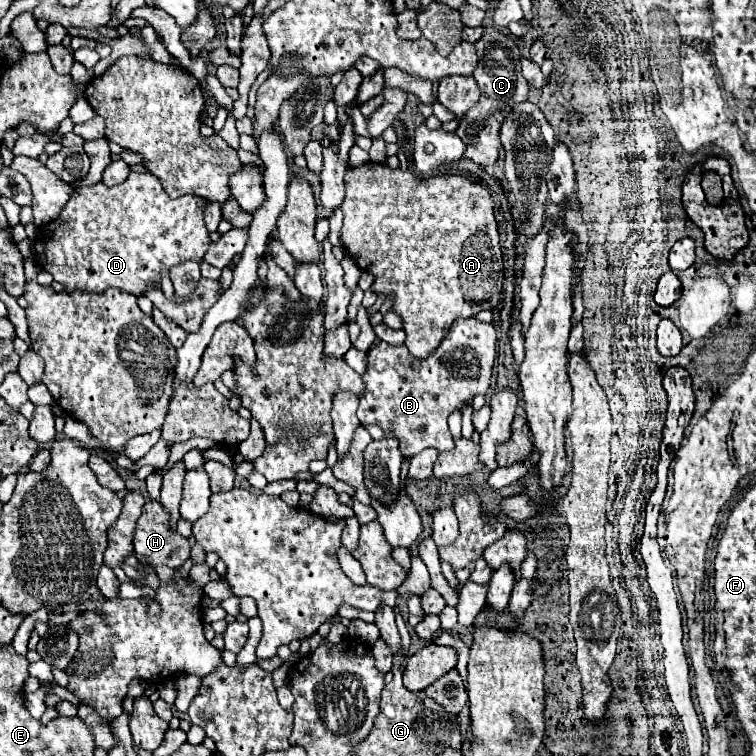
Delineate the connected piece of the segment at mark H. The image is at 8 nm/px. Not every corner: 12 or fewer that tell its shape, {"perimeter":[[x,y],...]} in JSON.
{"perimeter":[[146,501],[132,543],[140,563],[178,569],[188,539]]}

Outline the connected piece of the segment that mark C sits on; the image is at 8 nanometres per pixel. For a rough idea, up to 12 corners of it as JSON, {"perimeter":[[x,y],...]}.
{"perimeter":[[514,39],[476,43],[480,99],[460,117],[464,157],[496,167],[500,125],[530,87]]}

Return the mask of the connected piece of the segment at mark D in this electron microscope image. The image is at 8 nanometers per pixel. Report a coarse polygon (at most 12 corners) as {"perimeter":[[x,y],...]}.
{"perimeter":[[152,173],[76,189],[34,255],[66,291],[144,295],[210,245]]}

